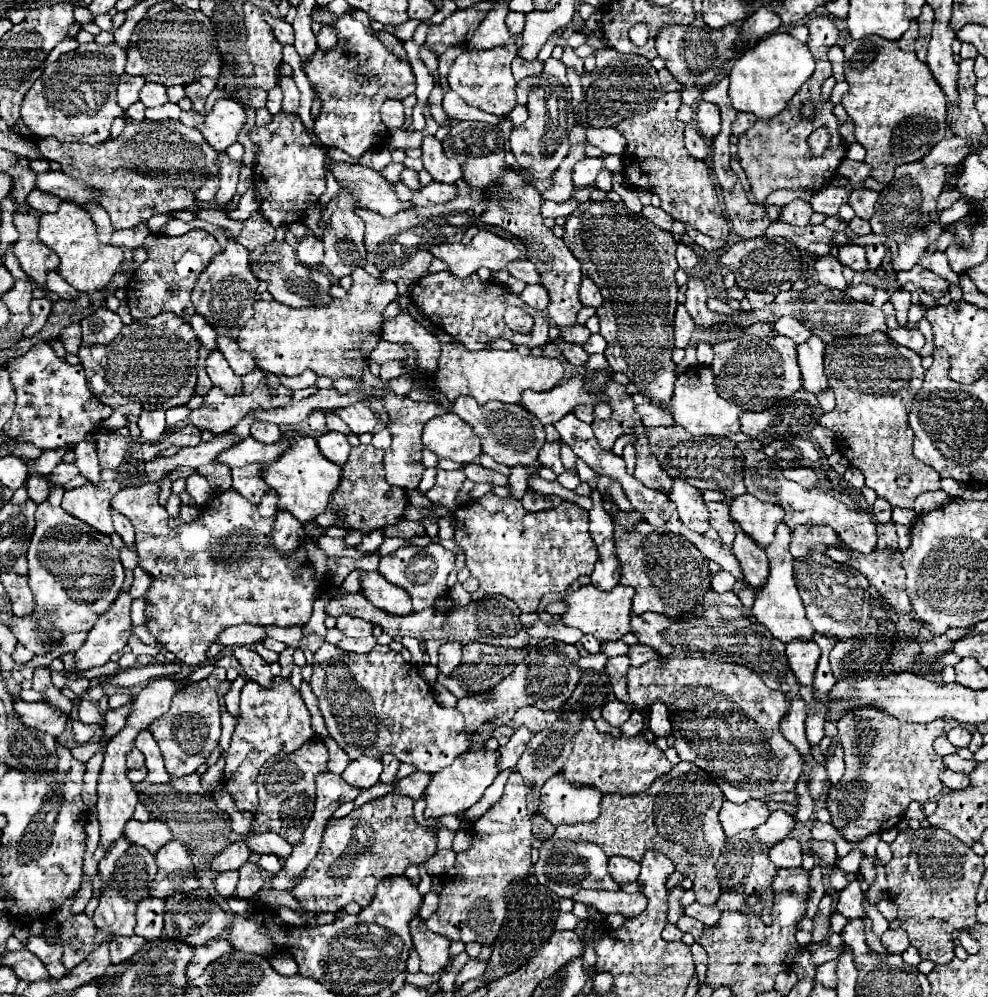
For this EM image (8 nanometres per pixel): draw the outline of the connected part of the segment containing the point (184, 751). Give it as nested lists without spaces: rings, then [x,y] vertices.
[[[215,667],[215,671],[207,679],[191,683],[187,689],[179,691],[173,697],[171,711],[149,725],[149,731],[153,733],[161,749],[161,755],[165,759],[165,769],[169,771],[169,775],[183,777],[195,773],[195,769],[203,765],[209,753],[215,749],[221,735],[219,697],[217,697],[217,687],[221,681],[225,681],[225,669]]]

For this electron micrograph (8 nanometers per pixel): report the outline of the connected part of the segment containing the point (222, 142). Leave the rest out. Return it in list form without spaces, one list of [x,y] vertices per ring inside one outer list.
[[[219,99],[207,113],[205,123],[199,127],[199,131],[213,149],[225,151],[237,141],[243,125],[245,125],[243,107],[231,99]]]

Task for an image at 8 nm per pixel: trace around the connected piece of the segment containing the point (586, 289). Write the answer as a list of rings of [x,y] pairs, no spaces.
[[[583,277],[581,291],[579,291],[579,299],[581,299],[583,305],[591,305],[591,307],[599,307],[599,303],[603,303],[603,297],[599,295],[599,289],[587,277]]]

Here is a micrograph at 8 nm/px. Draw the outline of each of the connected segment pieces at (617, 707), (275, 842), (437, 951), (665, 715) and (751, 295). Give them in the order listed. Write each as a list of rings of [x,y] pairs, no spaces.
[[[611,699],[603,705],[603,711],[601,711],[601,717],[611,725],[611,727],[621,727],[631,715],[631,707],[617,701],[617,699]]]
[[[273,831],[271,833],[261,833],[261,835],[243,835],[239,837],[237,833],[231,833],[229,835],[229,841],[239,841],[239,839],[245,839],[249,843],[249,849],[253,849],[255,853],[273,853],[273,855],[279,855],[283,859],[287,859],[291,855],[291,845],[281,837],[281,835],[275,835]]]
[[[415,917],[411,921],[411,937],[413,937],[413,947],[417,949],[421,957],[421,971],[423,973],[437,973],[445,967],[449,961],[449,939],[443,939],[443,935],[427,931],[425,919]]]
[[[655,701],[649,709],[651,709],[651,713],[649,713],[649,729],[651,729],[651,733],[655,737],[671,735],[671,719],[669,719],[669,711],[667,711],[665,703]]]
[[[747,291],[747,299],[751,303],[753,309],[761,309],[763,305],[767,305],[769,301],[773,301],[773,295],[769,293],[759,293],[759,291]]]

